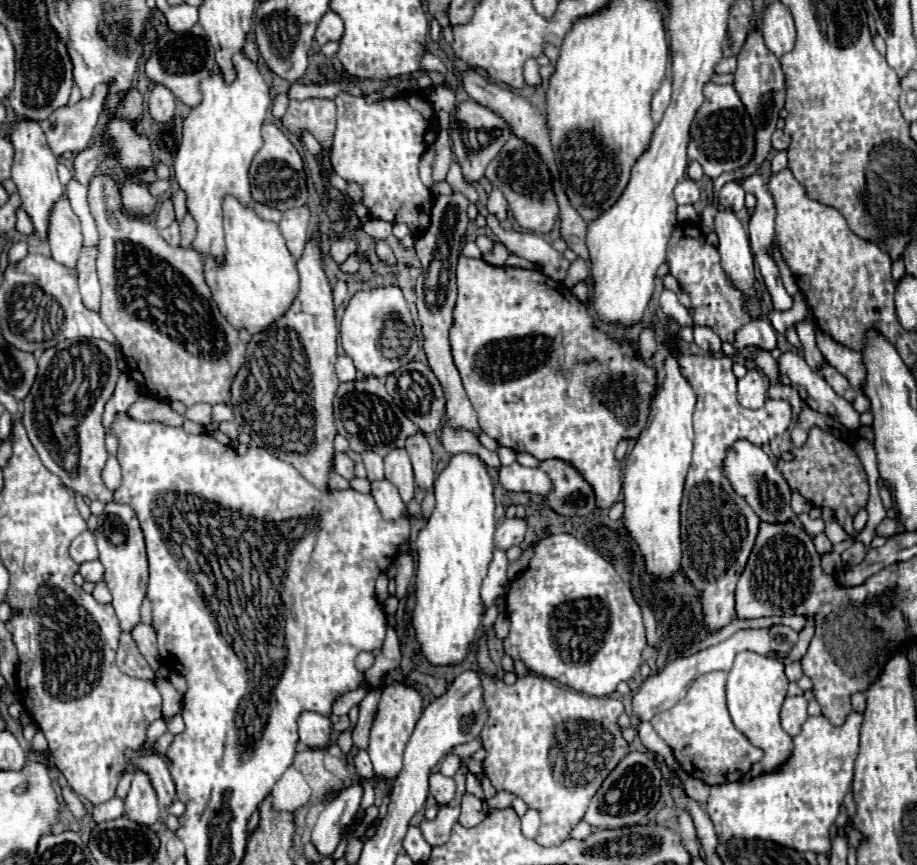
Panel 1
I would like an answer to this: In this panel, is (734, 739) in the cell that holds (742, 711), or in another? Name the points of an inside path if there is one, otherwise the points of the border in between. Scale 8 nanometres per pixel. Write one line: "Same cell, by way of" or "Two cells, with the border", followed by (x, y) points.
Two cells, with the border (725, 690), (728, 712), (736, 728), (743, 732), (744, 736), (747, 736), (752, 744), (761, 748)

